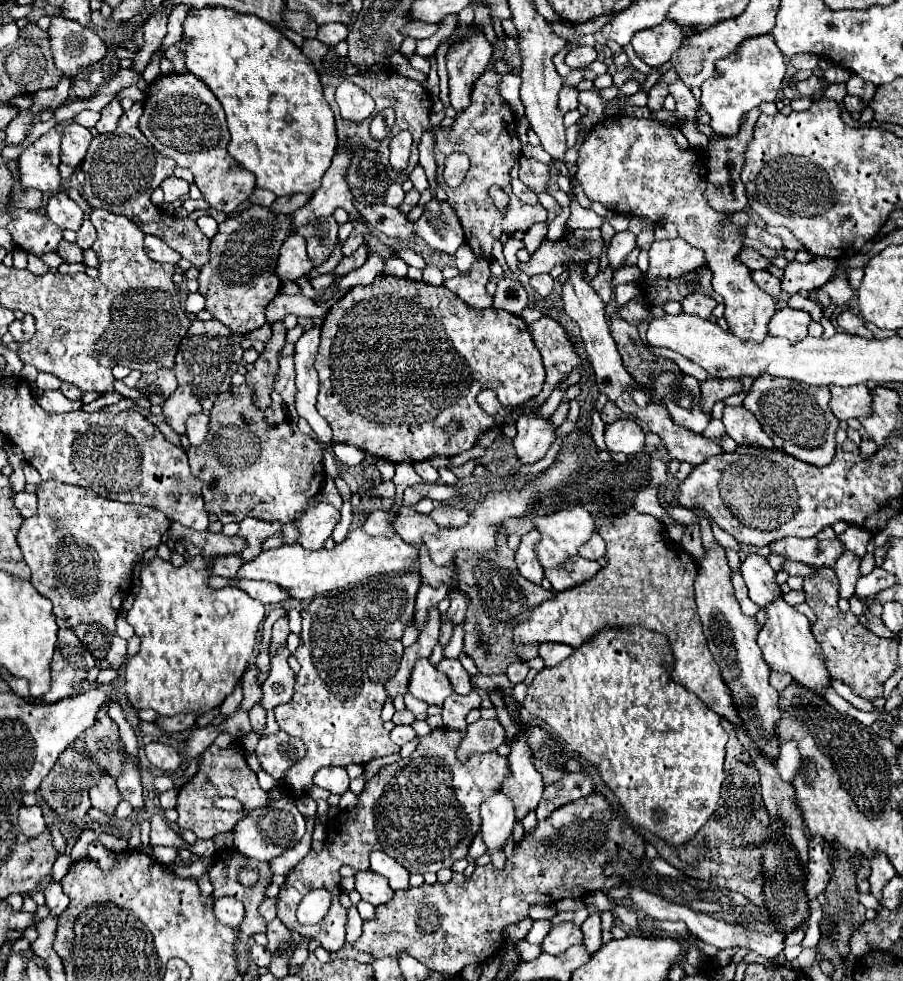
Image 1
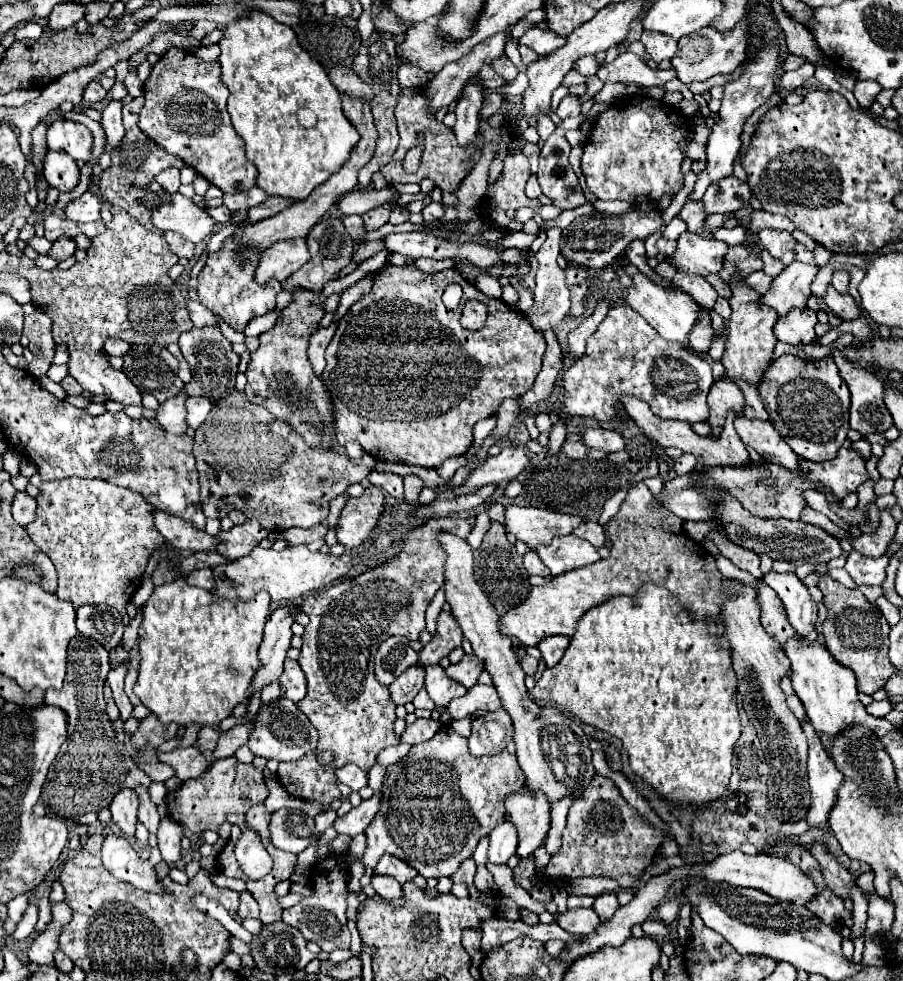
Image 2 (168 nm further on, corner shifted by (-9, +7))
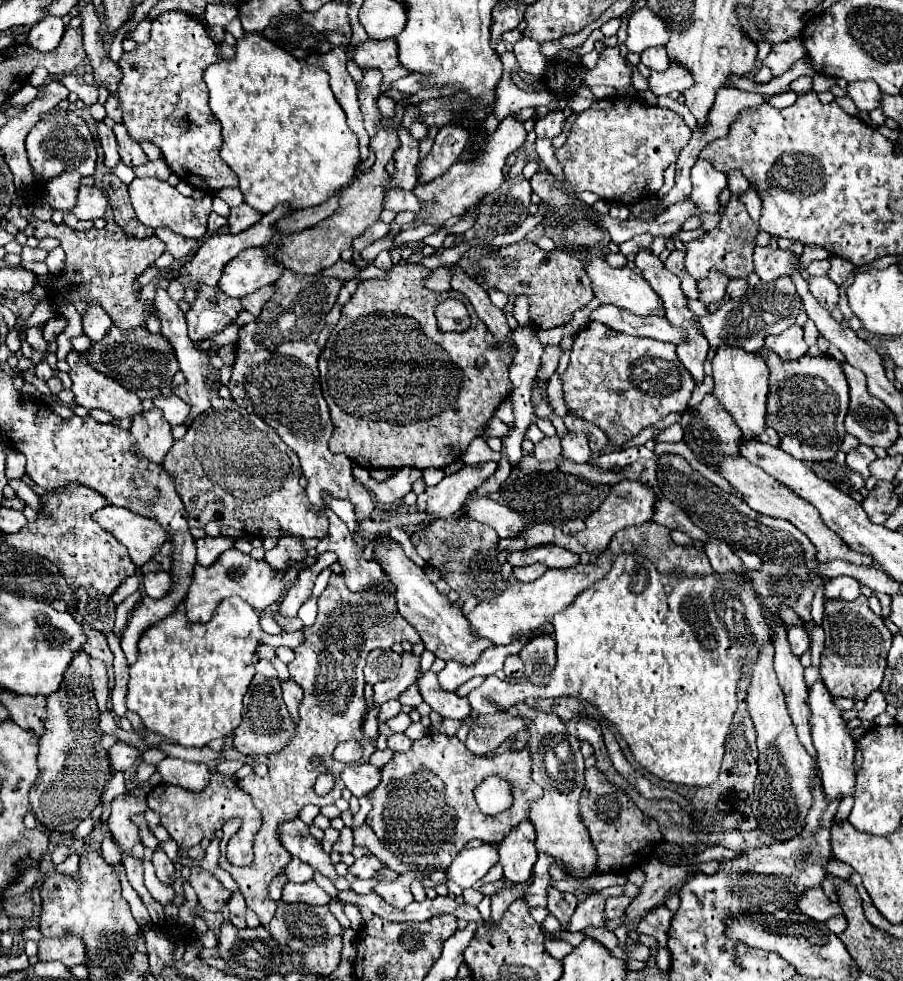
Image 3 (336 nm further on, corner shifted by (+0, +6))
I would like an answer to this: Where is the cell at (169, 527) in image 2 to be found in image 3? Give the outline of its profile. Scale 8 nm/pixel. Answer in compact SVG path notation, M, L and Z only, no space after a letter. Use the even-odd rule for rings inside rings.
M109 505L95 513L95 521L113 533L127 549L131 561L141 567L161 549L163 543L171 541L171 535L149 517L139 517L129 509Z

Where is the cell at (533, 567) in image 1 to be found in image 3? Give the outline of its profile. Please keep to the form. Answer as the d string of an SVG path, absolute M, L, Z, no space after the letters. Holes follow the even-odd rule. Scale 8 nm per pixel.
M537 563L537 565L531 565L531 567L515 567L515 569L513 569L513 575L515 575L519 581L529 583L529 581L535 581L537 577L541 577L545 571L547 571L547 565Z

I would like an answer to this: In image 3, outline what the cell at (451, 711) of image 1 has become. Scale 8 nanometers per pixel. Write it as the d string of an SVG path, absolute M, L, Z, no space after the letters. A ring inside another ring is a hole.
M625 553L619 555L611 567L611 571L605 575L605 579L597 581L593 587L589 587L585 593L581 593L575 603L571 603L565 611L557 613L553 617L553 639L557 641L557 665L555 671L549 679L547 685L533 685L527 681L519 681L519 683L507 683L489 675L481 687L473 689L467 699L471 709L477 715L483 713L497 713L497 711L509 711L515 703L519 701L527 701L527 699L541 699L541 697L549 697L549 699L557 699L557 697L575 697L579 701L589 701L605 721L609 721L613 725L613 729L627 741L635 761L647 769L649 773L653 773L655 777L669 781L669 783L677 783L677 785L687 785L687 787L709 787L711 783L717 781L719 777L719 769L721 769L721 759L723 759L723 747L725 747L725 737L729 733L729 725L733 719L733 713L737 709L737 697L735 697L735 685L741 677L739 673L739 663L743 659L753 659L757 655L757 649L761 647L763 641L769 641L769 629L759 613L759 605L755 601L755 593L751 591L749 585L741 585L733 575L707 575L707 577L669 577L669 575L661 575L655 565L651 565L651 561L647 561L641 555L635 553ZM665 585L671 585L673 591L667 595L663 591ZM719 611L729 611L729 627L723 623L723 619L719 617Z

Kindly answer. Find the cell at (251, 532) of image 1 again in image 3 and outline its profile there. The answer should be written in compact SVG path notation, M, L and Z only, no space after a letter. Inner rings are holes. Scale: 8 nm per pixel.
M203 537L197 539L197 563L209 567L211 563L215 563L219 559L221 553L229 551L235 547L235 537Z

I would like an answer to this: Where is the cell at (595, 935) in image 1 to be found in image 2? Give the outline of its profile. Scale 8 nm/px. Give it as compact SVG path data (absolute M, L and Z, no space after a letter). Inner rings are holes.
M602 894L602 896L598 896L596 902L594 902L594 910L598 912L598 916L600 916L602 922L608 920L618 908L620 908L620 904L618 904L616 894Z

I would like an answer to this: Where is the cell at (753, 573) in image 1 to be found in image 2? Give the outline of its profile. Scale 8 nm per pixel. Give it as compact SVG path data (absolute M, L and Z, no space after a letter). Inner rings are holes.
M772 570L764 576L764 582L780 596L788 620L796 628L796 632L806 638L814 630L818 616L818 606L808 594L808 588L792 572L778 574Z

